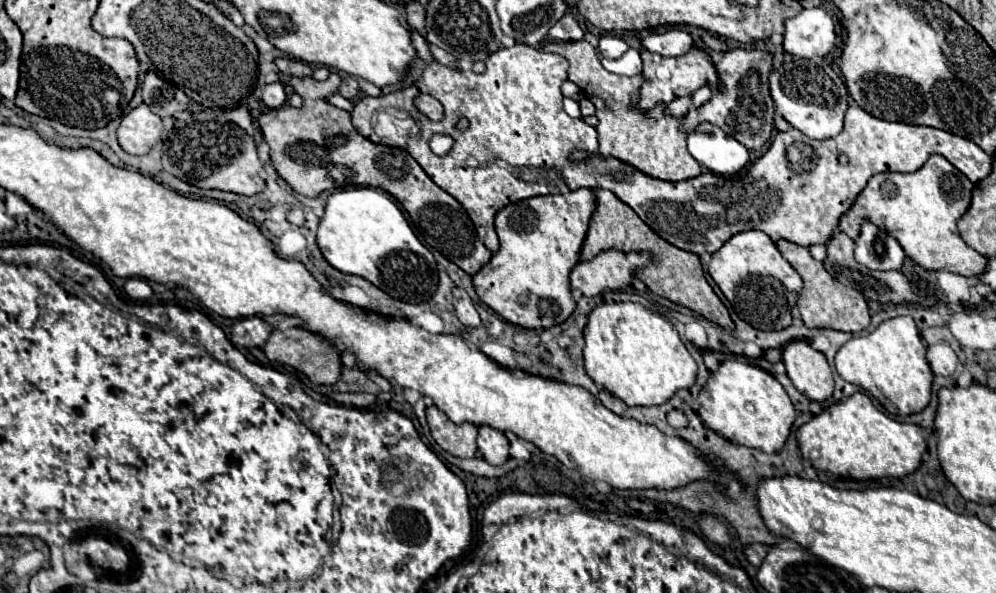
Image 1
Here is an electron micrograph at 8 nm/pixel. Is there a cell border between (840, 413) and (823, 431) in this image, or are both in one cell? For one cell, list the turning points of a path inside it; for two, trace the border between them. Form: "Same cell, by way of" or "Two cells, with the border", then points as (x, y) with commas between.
Same cell, by way of (830, 428)

